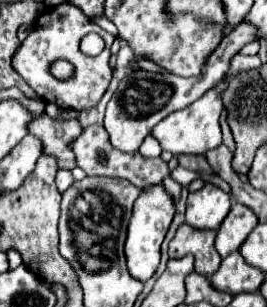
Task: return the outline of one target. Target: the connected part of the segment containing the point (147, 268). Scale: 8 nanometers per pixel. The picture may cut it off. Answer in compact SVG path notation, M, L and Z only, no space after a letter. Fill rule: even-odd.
M162 183L158 185L150 185L146 189L142 189L140 197L134 203L134 213L128 225L128 239L124 245L124 253L126 253L126 261L128 261L128 271L134 279L138 281L148 281L154 271L158 269L160 263L160 245L164 241L164 235L174 219L174 199L170 197L170 193L164 189Z

